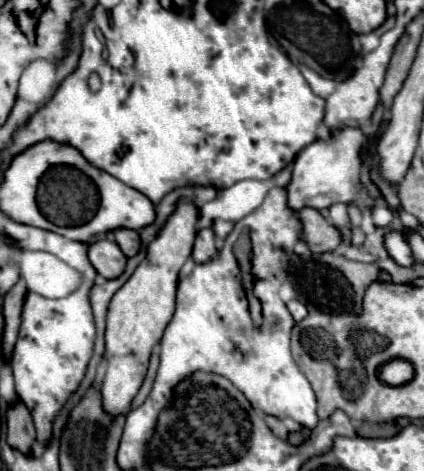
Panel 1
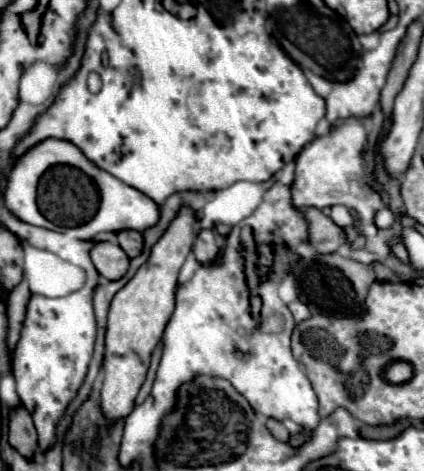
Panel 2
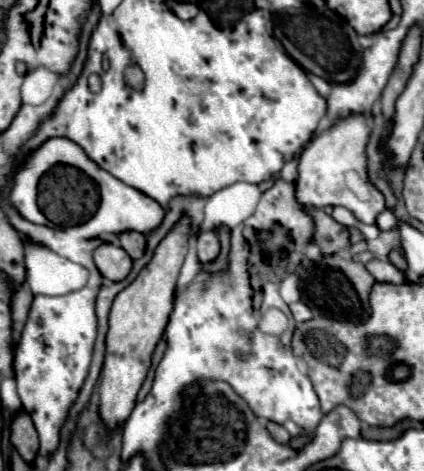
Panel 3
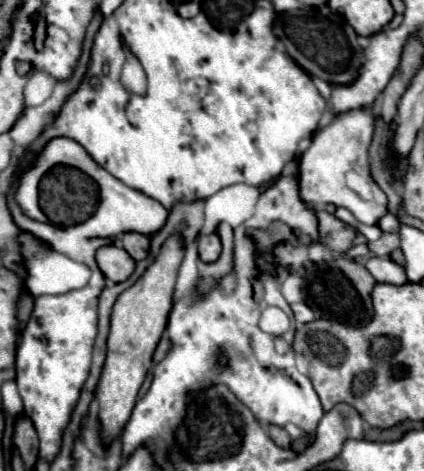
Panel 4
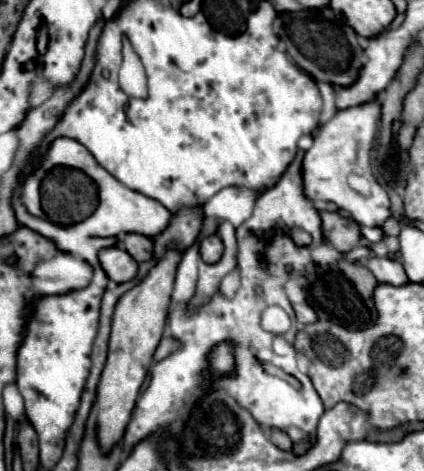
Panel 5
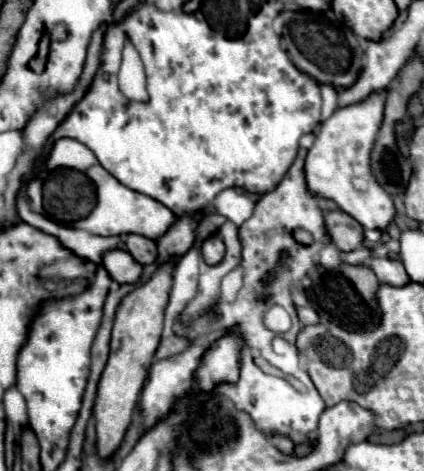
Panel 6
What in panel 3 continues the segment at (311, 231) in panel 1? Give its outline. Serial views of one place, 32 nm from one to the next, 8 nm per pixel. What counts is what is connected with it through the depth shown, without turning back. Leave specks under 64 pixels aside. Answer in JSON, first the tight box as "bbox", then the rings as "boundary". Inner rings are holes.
{"bbox":[308,208,348,254],"boundary":[[[310,208],[308,214],[314,220],[314,236],[312,242],[320,248],[322,254],[334,254],[342,246],[348,246],[348,230],[340,226],[332,216],[324,214],[318,208]]]}

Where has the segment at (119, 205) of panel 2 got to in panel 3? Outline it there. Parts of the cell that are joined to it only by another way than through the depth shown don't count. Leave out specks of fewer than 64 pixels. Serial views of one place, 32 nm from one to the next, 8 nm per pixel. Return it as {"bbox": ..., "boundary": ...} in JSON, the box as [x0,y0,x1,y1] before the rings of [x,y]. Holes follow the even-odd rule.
{"bbox":[8,138,164,238],"boundary":[[[50,138],[36,148],[14,172],[8,198],[28,222],[54,230],[78,226],[80,238],[98,238],[100,234],[120,234],[126,230],[144,234],[154,230],[164,216],[164,208],[158,202],[102,170],[68,138]]]}

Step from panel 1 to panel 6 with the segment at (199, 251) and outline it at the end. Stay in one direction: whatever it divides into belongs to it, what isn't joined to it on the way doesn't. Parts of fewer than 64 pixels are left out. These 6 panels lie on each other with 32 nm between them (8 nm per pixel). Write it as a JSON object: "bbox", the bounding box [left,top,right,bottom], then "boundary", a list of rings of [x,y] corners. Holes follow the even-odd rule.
{"bbox":[200,234,224,264],"boundary":[[[212,234],[210,238],[206,238],[200,250],[202,250],[202,258],[206,264],[218,264],[224,258],[224,242],[218,234]]]}

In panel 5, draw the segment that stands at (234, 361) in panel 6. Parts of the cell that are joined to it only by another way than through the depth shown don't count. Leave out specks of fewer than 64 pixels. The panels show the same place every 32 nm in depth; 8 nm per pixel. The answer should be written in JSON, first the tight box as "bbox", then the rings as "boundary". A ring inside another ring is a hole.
{"bbox":[210,344,234,376],"boundary":[[[218,344],[210,358],[210,374],[222,376],[222,374],[230,374],[232,370],[234,370],[232,348],[228,344]]]}

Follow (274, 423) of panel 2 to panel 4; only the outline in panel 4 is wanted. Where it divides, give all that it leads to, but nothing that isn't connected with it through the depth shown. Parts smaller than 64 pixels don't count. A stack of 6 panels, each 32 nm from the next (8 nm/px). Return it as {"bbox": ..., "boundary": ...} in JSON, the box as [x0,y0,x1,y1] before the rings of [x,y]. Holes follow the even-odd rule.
{"bbox":[268,424,290,448],"boundary":[[[270,424],[270,426],[268,426],[268,434],[272,436],[272,440],[274,440],[276,444],[280,444],[280,446],[284,446],[284,448],[290,446],[290,436],[288,436],[288,432],[286,432],[284,428]]]}

